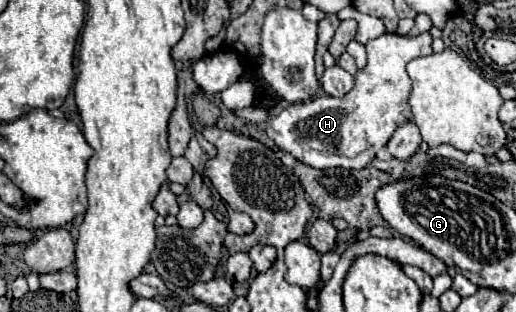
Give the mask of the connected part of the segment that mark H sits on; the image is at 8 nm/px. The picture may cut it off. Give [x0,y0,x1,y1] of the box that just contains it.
[266,31,432,169]

